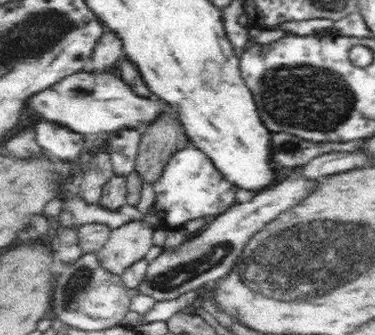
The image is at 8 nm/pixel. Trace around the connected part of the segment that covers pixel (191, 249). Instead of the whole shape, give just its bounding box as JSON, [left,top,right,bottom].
[138,176,328,300]

